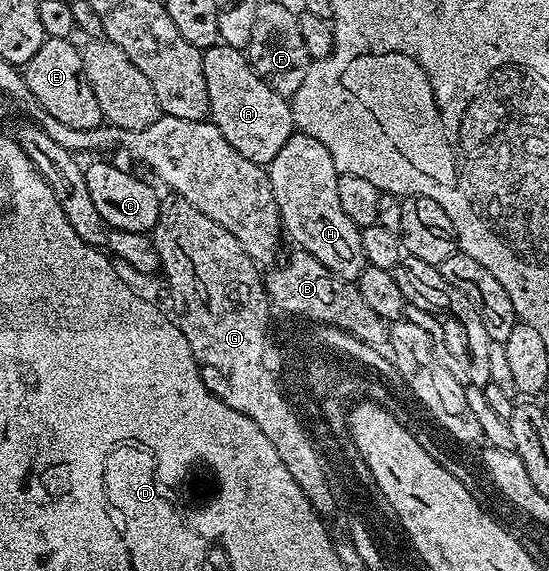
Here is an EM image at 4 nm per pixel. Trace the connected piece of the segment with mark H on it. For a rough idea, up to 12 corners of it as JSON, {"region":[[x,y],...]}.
{"region":[[295,133],[267,170],[284,234],[340,279],[367,266],[331,153]]}

